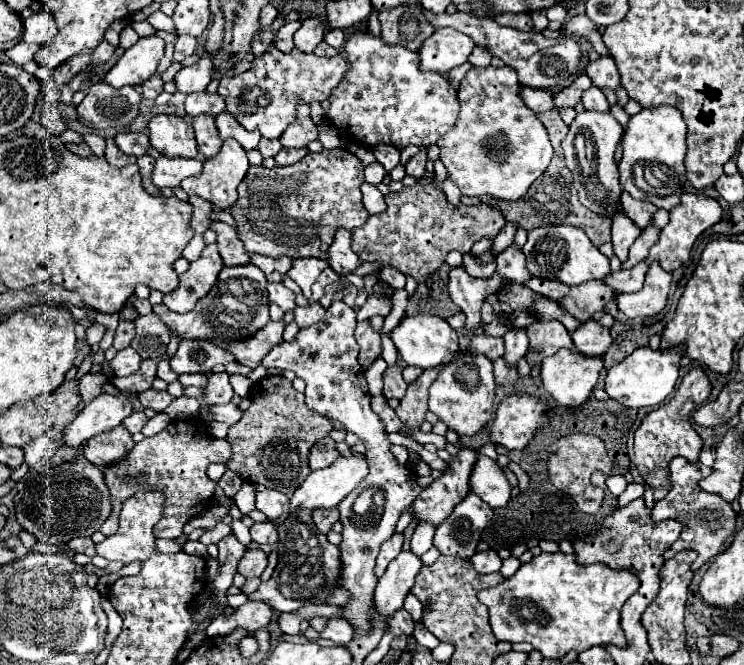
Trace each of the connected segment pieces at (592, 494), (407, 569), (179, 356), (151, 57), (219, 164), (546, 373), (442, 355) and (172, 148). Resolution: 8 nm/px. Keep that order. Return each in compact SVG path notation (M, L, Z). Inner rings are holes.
M570 434L570 436L564 436L564 438L556 440L548 448L548 452L550 452L548 470L550 470L552 484L558 490L566 490L574 498L574 502L578 504L580 510L584 510L586 514L594 514L600 508L602 490L598 490L598 486L592 486L590 476L596 470L606 472L612 464L608 454L604 452L604 442L596 436L590 436L590 434Z
M412 550L402 552L396 560L390 562L388 570L384 572L384 578L378 580L374 598L376 598L376 610L392 616L396 610L402 608L404 598L414 586L414 578L422 568L420 556L412 554Z
M188 340L180 342L176 356L170 360L170 366L176 374L206 374L212 370L216 364L230 364L234 362L234 356L228 354L226 348L214 344L214 342L204 342L204 340Z
M158 34L144 36L120 56L114 68L110 68L110 72L106 74L106 82L114 88L138 86L156 72L162 56L164 40Z
M228 138L220 154L216 154L216 158L206 158L202 164L202 172L196 178L186 178L180 186L186 194L200 196L220 210L230 208L238 200L236 188L250 168L246 150L236 140Z
M564 348L544 358L540 376L546 392L560 406L574 408L590 398L602 368L602 358L586 358L578 350Z
M414 314L414 316L404 316L400 320L400 324L390 332L390 338L398 350L398 354L402 356L402 360L406 364L412 366L420 366L420 368L436 368L446 364L458 350L458 334L450 328L450 324L440 318L440 316L432 316L432 314Z
M158 114L148 122L150 144L164 156L200 158L192 124L186 118Z

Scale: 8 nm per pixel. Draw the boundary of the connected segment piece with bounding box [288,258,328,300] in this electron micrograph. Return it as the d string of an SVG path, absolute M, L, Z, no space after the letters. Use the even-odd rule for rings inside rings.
M296 258L292 270L288 272L288 276L300 286L304 298L310 300L310 294L312 294L310 288L312 288L312 284L318 280L320 272L322 272L326 266L328 266L328 262L322 260L322 258Z

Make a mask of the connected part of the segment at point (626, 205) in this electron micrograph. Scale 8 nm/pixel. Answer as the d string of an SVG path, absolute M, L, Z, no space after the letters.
M622 192L622 210L624 210L624 214L628 218L634 220L636 226L646 228L652 222L652 214L656 212L656 206L652 206L652 204L648 204L644 200L636 200L636 198L628 196L626 192Z

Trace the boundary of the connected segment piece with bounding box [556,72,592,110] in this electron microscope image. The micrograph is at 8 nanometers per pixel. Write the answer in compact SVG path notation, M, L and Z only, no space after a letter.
M582 72L570 86L562 88L558 94L556 94L556 108L564 108L564 106L576 106L580 102L580 96L584 90L588 90L592 86L590 78Z

